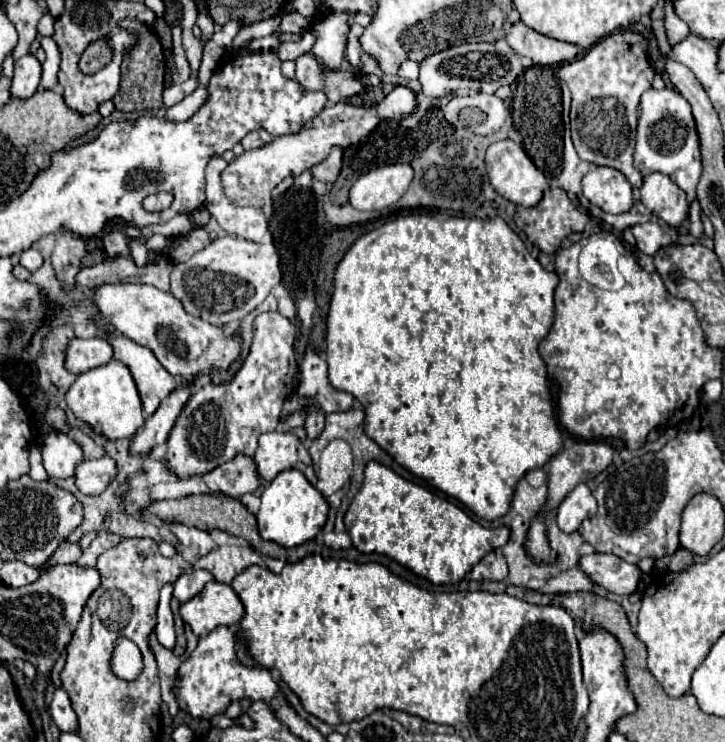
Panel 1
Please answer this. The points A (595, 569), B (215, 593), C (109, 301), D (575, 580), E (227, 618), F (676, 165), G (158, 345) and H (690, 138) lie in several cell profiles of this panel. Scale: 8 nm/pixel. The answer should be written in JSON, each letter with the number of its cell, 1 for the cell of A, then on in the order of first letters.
{"A":1,"B":2,"C":3,"D":4,"E":2,"F":5,"G":3,"H":5}

